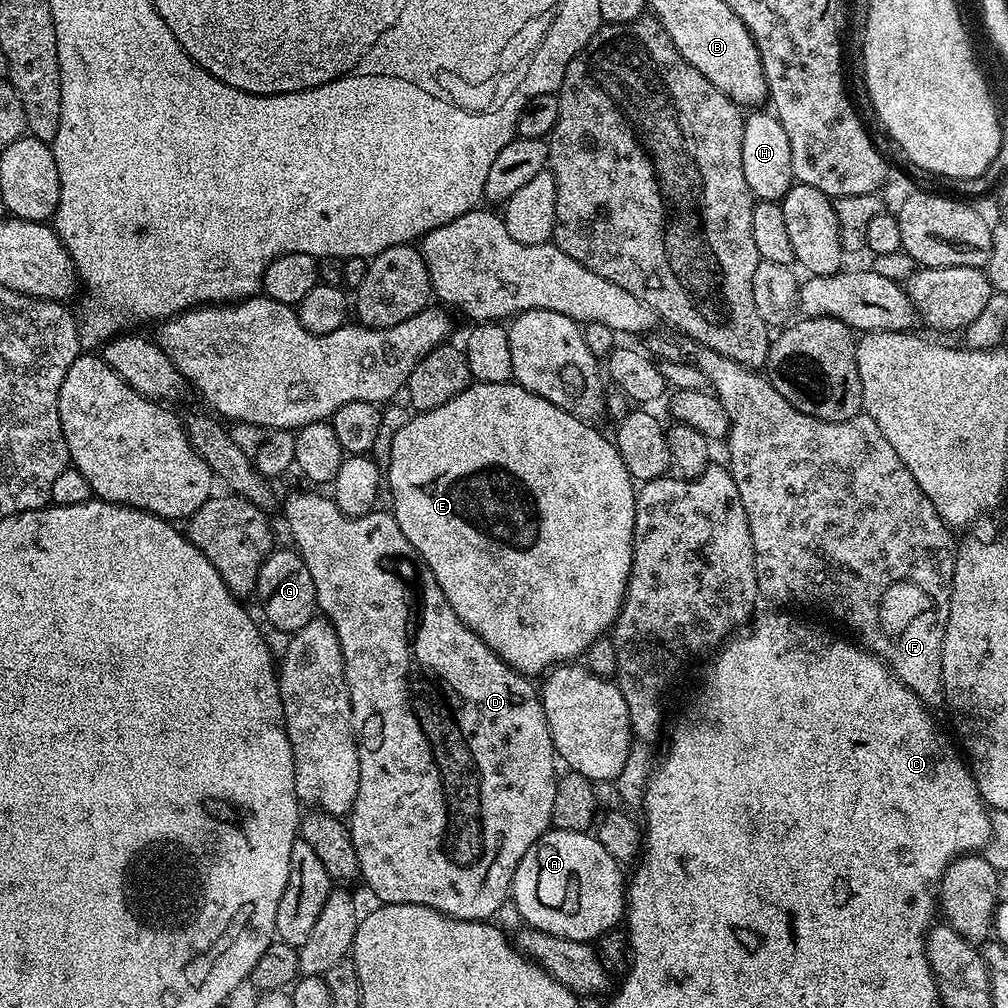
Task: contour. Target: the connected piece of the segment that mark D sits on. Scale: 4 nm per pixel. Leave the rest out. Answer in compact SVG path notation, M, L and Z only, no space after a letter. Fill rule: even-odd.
M292 492L284 504L284 520L292 535L291 543L306 562L310 578L314 578L316 607L323 619L335 626L342 646L360 771L358 794L350 813L350 831L360 867L359 879L368 883L369 890L377 896L380 904L426 906L456 920L488 922L504 903L509 903L512 879L526 850L530 850L530 846L534 846L534 842L552 828L554 790L558 779L556 747L537 685L532 685L533 681L523 672L509 666L486 642L482 642L482 638L478 638L478 634L474 634L474 630L466 627L458 614L454 614L450 602L446 602L446 594L442 594L442 586L438 586L438 578L434 578L430 566L426 566L418 550L410 546L410 538L402 534L402 526L398 526L396 517L391 511L380 511L373 510L365 516L347 516L338 510L331 495L319 496L316 492Z

